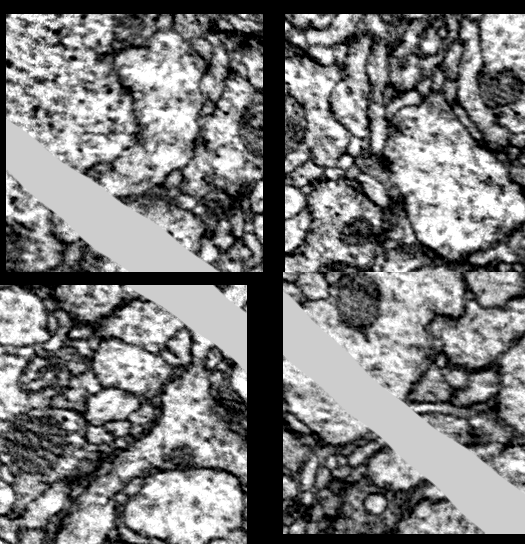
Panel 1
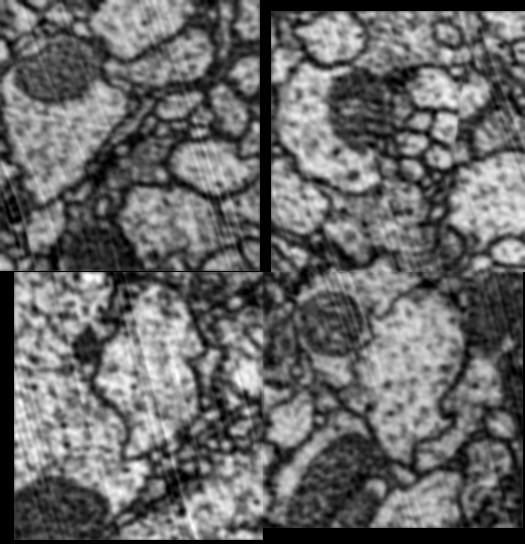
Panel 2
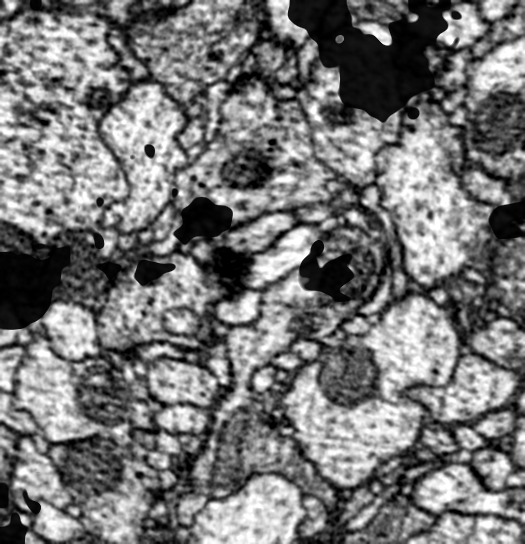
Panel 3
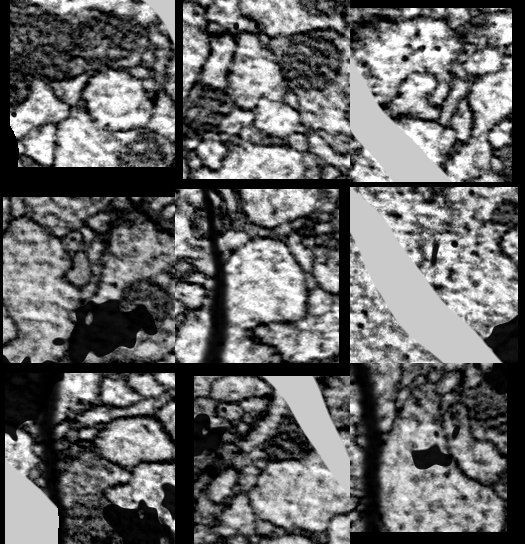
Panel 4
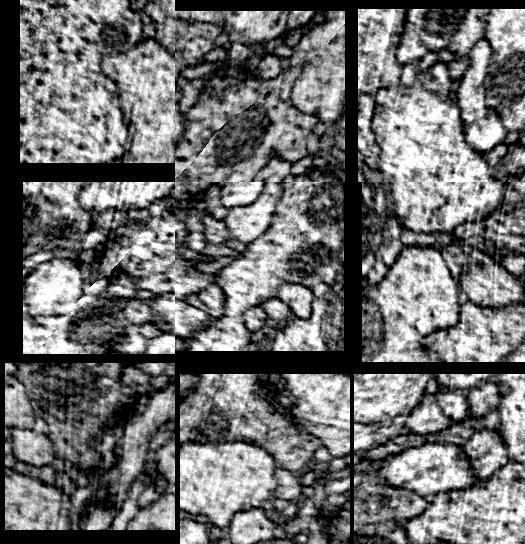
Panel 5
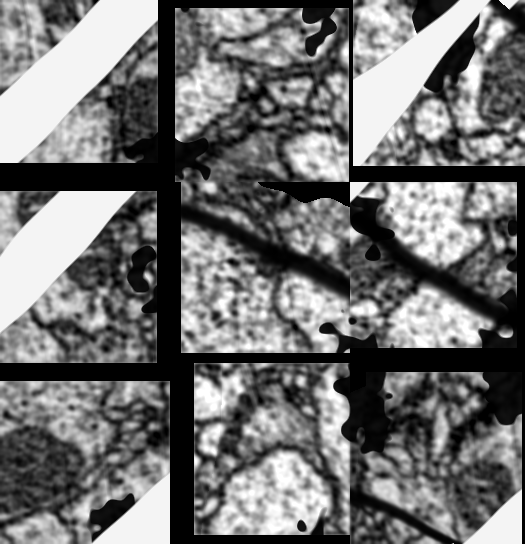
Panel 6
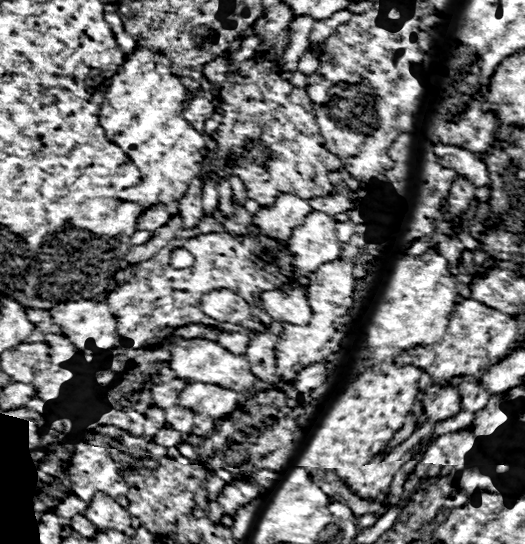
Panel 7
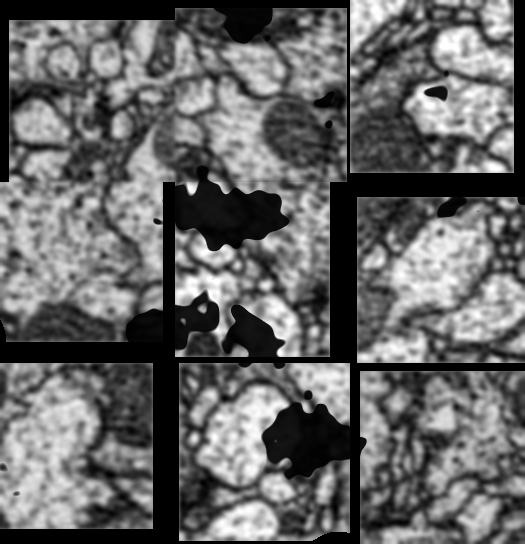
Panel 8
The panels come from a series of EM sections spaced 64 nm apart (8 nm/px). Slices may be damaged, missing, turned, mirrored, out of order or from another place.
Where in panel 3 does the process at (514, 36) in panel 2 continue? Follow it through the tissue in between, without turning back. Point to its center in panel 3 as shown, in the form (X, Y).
(239, 309)

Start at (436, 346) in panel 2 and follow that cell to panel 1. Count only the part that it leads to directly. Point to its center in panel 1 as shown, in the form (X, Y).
(459, 195)

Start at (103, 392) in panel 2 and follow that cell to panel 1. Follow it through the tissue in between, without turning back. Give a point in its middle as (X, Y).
(166, 74)

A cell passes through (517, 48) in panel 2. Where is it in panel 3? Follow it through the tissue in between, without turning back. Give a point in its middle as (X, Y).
(263, 380)

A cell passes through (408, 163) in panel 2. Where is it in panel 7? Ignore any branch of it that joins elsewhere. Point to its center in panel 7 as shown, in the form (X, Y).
(166, 437)

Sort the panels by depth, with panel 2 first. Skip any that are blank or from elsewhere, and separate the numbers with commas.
2, 6, 8, 7, 3, 4, 5, 1

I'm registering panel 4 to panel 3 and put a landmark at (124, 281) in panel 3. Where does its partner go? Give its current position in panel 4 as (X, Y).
(356, 49)

